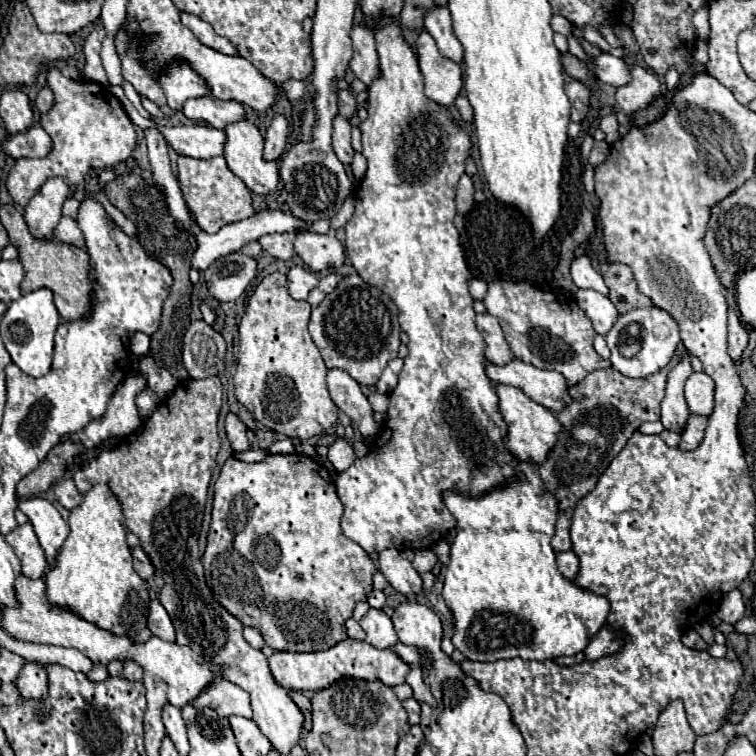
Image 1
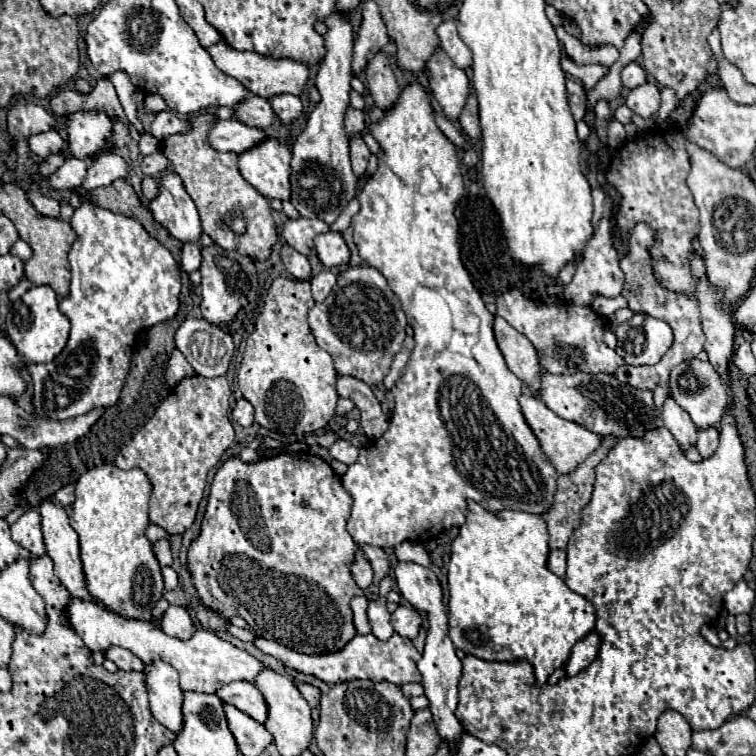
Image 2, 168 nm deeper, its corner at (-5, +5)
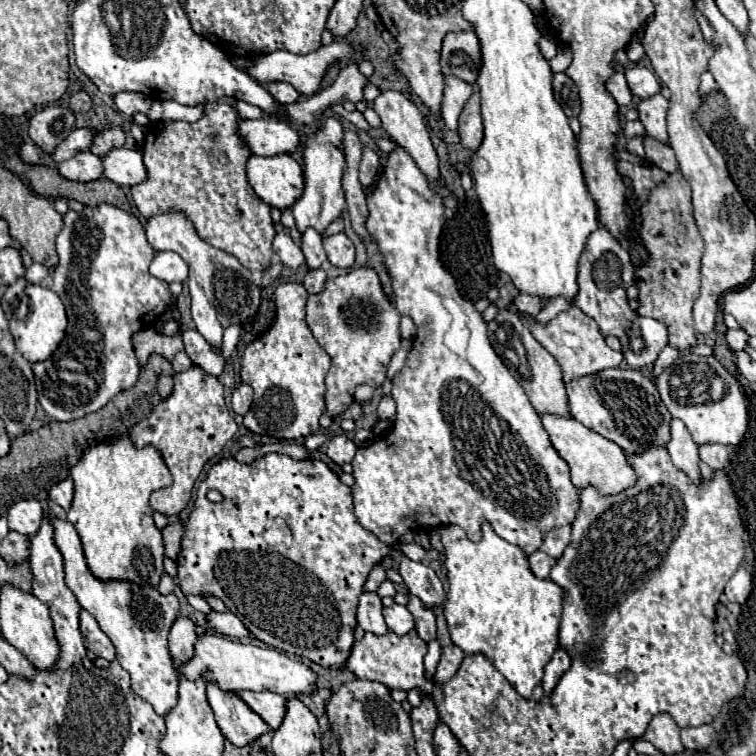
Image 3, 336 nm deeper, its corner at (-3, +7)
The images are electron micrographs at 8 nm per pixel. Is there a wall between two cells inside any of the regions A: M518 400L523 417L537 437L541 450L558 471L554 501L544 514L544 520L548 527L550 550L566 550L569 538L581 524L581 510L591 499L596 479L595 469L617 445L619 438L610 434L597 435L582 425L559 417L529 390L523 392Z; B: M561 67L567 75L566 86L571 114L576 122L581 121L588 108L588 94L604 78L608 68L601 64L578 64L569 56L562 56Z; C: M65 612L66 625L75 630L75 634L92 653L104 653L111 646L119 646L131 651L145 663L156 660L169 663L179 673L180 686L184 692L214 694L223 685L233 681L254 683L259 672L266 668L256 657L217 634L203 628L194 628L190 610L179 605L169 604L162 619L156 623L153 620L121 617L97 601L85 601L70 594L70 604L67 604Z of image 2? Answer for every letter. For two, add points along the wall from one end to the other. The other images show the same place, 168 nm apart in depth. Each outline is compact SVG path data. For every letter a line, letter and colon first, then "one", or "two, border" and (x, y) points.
A: two, border (600, 436), (599, 444), (593, 452), (572, 470), (558, 474)
B: two, border (567, 76), (575, 77), (587, 94)
C: two, border (157, 622), (167, 634), (181, 639), (189, 637), (196, 628)

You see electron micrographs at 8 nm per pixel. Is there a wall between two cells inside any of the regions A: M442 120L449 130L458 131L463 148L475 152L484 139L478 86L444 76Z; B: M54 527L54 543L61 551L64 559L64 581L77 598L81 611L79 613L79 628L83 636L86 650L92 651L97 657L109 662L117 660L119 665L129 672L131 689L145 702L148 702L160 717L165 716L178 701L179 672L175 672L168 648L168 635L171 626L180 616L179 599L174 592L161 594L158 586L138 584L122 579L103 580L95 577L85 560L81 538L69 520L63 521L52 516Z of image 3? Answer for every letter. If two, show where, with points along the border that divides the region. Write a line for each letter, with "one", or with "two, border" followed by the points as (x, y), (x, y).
A: two, border (473, 85), (470, 96), (460, 110), (457, 119), (458, 130)
B: two, border (82, 608), (95, 619), (100, 630), (109, 639), (114, 648), (115, 659)

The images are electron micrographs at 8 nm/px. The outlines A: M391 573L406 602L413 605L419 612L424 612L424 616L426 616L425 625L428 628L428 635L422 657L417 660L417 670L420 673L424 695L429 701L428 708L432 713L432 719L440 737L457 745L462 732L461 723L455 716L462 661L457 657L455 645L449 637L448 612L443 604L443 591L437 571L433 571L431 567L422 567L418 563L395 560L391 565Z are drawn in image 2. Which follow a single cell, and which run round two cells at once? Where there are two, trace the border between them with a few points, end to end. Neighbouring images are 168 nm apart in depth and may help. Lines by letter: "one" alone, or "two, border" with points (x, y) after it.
A: one

